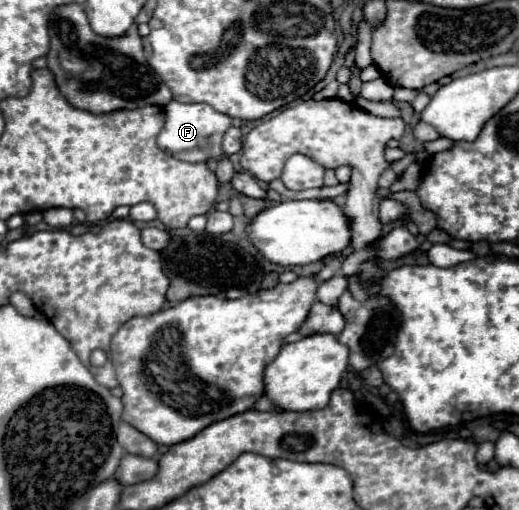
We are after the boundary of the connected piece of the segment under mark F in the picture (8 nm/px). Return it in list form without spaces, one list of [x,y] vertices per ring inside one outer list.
[[[172,100],[166,106],[166,124],[158,136],[158,146],[164,152],[174,154],[176,158],[186,162],[206,162],[208,158],[220,160],[224,158],[224,152],[220,148],[222,136],[230,126],[232,126],[232,118],[214,110],[208,104],[182,104]]]

